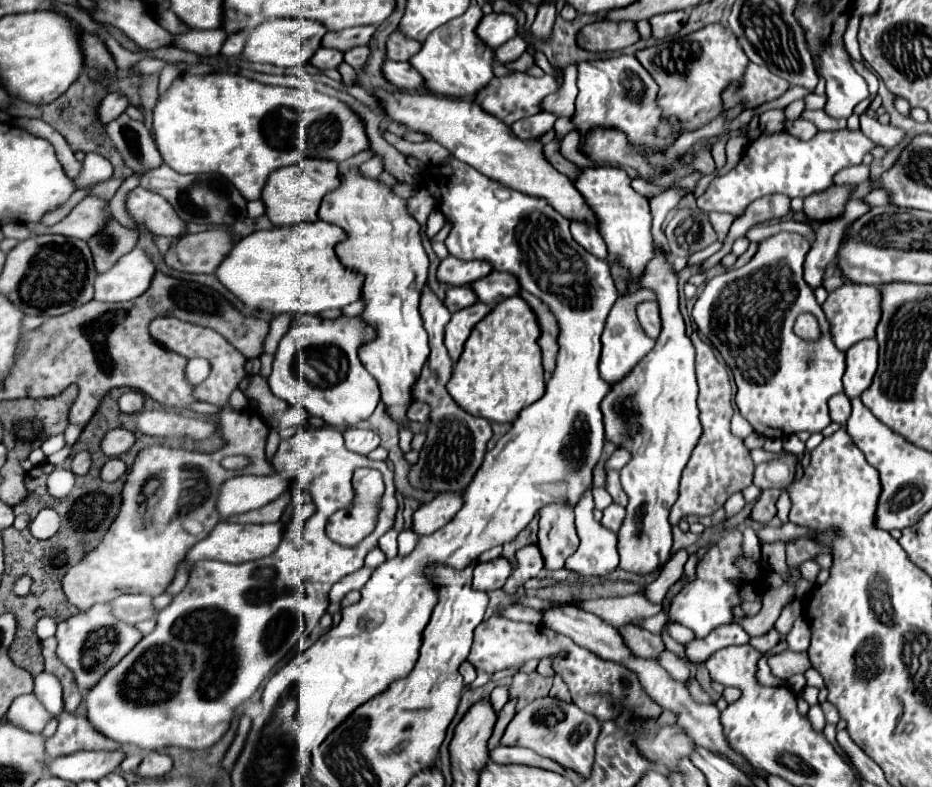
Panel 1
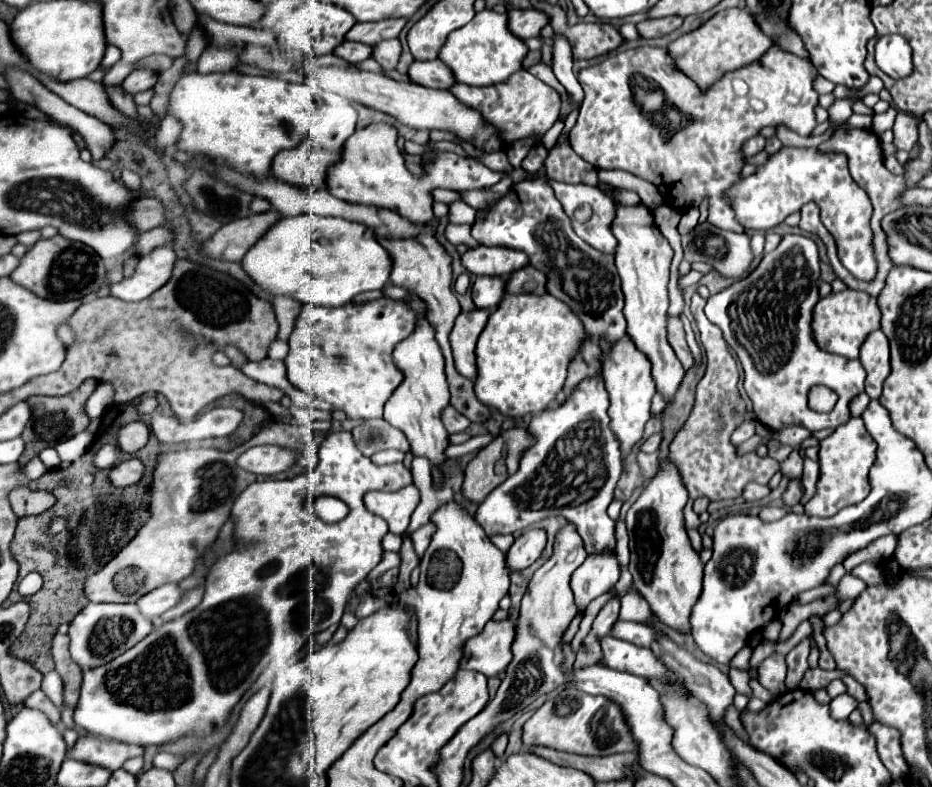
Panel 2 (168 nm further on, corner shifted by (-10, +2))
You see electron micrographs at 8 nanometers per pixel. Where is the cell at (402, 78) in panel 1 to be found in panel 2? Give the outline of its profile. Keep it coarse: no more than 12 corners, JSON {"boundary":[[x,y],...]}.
{"boundary":[[440,59],[414,61],[410,75],[418,85],[450,89],[456,83]]}

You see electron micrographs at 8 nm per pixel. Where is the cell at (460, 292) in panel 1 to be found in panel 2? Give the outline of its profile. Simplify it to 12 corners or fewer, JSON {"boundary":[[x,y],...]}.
{"boundary":[[478,277],[472,299],[492,309],[504,295],[504,277]]}

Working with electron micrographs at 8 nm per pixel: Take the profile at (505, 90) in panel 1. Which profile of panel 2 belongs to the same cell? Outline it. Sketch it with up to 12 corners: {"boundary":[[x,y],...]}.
{"boundary":[[516,71],[488,89],[452,91],[506,145],[544,137],[558,93]]}

